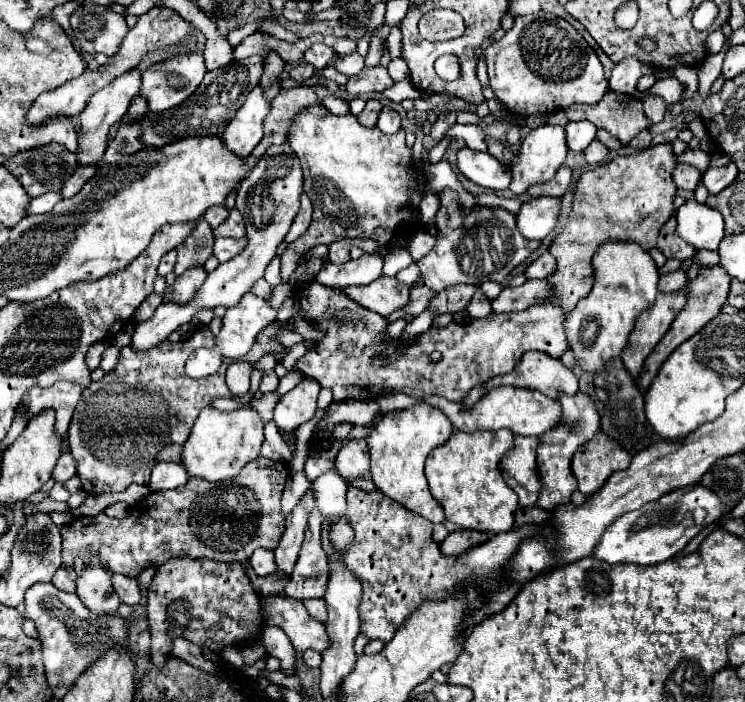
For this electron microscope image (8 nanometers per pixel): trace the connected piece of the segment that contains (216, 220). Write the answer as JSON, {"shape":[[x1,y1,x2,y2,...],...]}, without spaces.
{"shape":[[220,204,220,206,208,208,206,214,204,214,204,220,206,220,212,228,216,228,218,224,222,224,222,222,228,218,228,214,230,214,230,210,228,210,224,204]]}

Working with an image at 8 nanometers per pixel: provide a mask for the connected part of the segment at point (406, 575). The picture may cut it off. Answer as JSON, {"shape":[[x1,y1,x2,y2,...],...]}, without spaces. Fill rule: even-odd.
{"shape":[[352,488,346,494,346,502,346,518,354,530,354,540,344,552,344,564,356,574,356,578,360,578,360,584,364,586,364,596,360,600,360,632,366,638,390,642,404,618,408,618,408,614,412,614,422,600,444,598,458,582,468,576,474,576,478,582,482,582,486,596,484,608,472,612,466,620,468,626,480,624,490,614,504,610,518,594,520,586,508,586,502,580,502,568,516,552,520,540,538,532,536,526,522,526,520,530,496,534,488,542,468,550,464,556,450,558,442,556,438,544,432,540,432,522,420,518,418,514,410,514,404,510,404,506,382,492,374,490,366,494,358,488]]}

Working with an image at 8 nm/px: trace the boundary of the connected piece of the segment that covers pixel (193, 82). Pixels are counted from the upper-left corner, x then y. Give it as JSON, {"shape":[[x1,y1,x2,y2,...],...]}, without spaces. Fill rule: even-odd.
{"shape":[[202,52,172,56,172,58,156,64,156,66,152,64,152,68,144,70,140,96,146,98,150,112,162,112,162,110,174,108,174,106,178,106,180,102,184,102,184,100,196,90,196,86,202,82,204,74,206,74,206,66,204,66,204,56,202,56]]}

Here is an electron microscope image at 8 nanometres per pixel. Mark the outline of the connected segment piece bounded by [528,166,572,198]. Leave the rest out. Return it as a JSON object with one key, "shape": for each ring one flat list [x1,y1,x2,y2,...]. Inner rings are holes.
{"shape":[[562,166,548,184,536,184,528,192,534,198,536,196,562,196,568,190,568,186,570,186,570,178,572,178,572,170,566,168,566,166]]}

